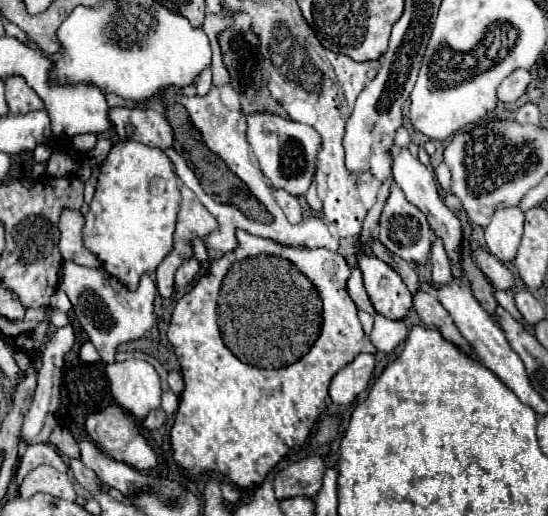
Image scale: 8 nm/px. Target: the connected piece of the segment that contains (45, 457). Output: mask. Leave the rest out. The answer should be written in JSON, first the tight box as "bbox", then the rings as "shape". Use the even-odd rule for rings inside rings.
{"bbox":[16,443,68,483],"shape":[[[38,443],[38,445],[28,445],[26,447],[26,453],[22,457],[22,463],[20,463],[20,469],[16,473],[18,477],[18,483],[22,483],[22,479],[26,477],[26,473],[30,473],[32,469],[36,469],[38,465],[52,465],[56,467],[58,471],[66,471],[68,465],[64,463],[62,455],[52,449],[48,443]]]}

